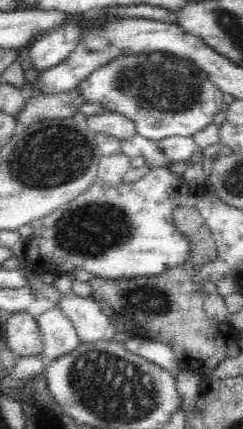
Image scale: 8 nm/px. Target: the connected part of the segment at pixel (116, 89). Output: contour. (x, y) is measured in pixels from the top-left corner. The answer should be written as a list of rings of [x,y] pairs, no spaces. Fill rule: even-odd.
[[[166,52],[119,54],[89,72],[75,89],[81,93],[83,102],[125,115],[133,121],[137,135],[152,141],[168,136],[193,136],[211,124],[213,116],[225,106],[224,92],[209,80],[204,70],[188,58]]]

